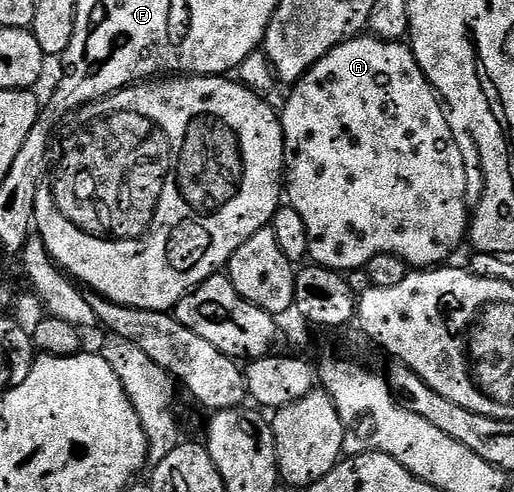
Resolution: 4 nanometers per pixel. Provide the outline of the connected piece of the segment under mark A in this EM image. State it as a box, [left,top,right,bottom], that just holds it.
[281,33,469,273]

